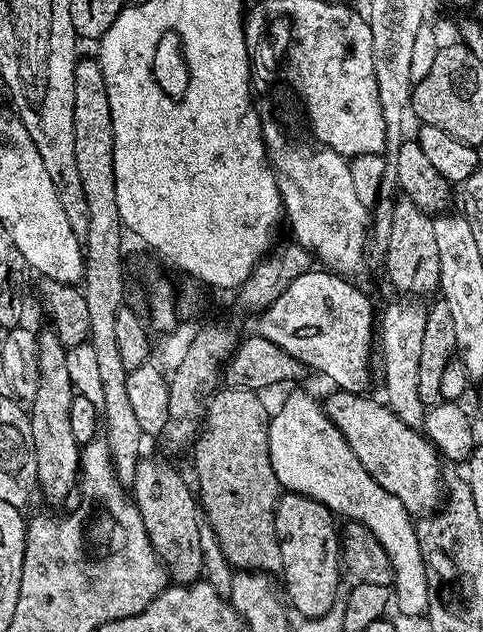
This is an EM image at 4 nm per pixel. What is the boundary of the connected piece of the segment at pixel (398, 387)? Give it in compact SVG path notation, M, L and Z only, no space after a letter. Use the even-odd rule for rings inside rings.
M398 299L402 301L390 301L386 310L381 310L380 320L376 325L376 345L382 348L382 381L386 384L385 404L389 405L393 413L400 420L415 427L421 426L428 406L420 399L420 350L424 343L424 327L426 326L427 306L418 299Z

